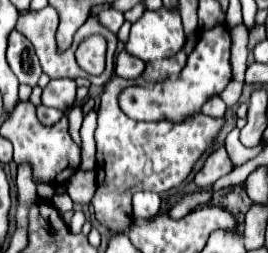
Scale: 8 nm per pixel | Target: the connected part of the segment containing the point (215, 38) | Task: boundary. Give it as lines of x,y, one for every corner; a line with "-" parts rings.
217,25
213,29
207,29
201,33
197,47
187,57
187,65
179,77
169,77
161,83
141,85
141,87
129,87
119,97
119,107
127,117
135,121
183,121
183,117
191,113
199,113
201,105
213,97
219,95
227,83
231,81
231,63
229,63
229,49
231,49
231,35
227,25

